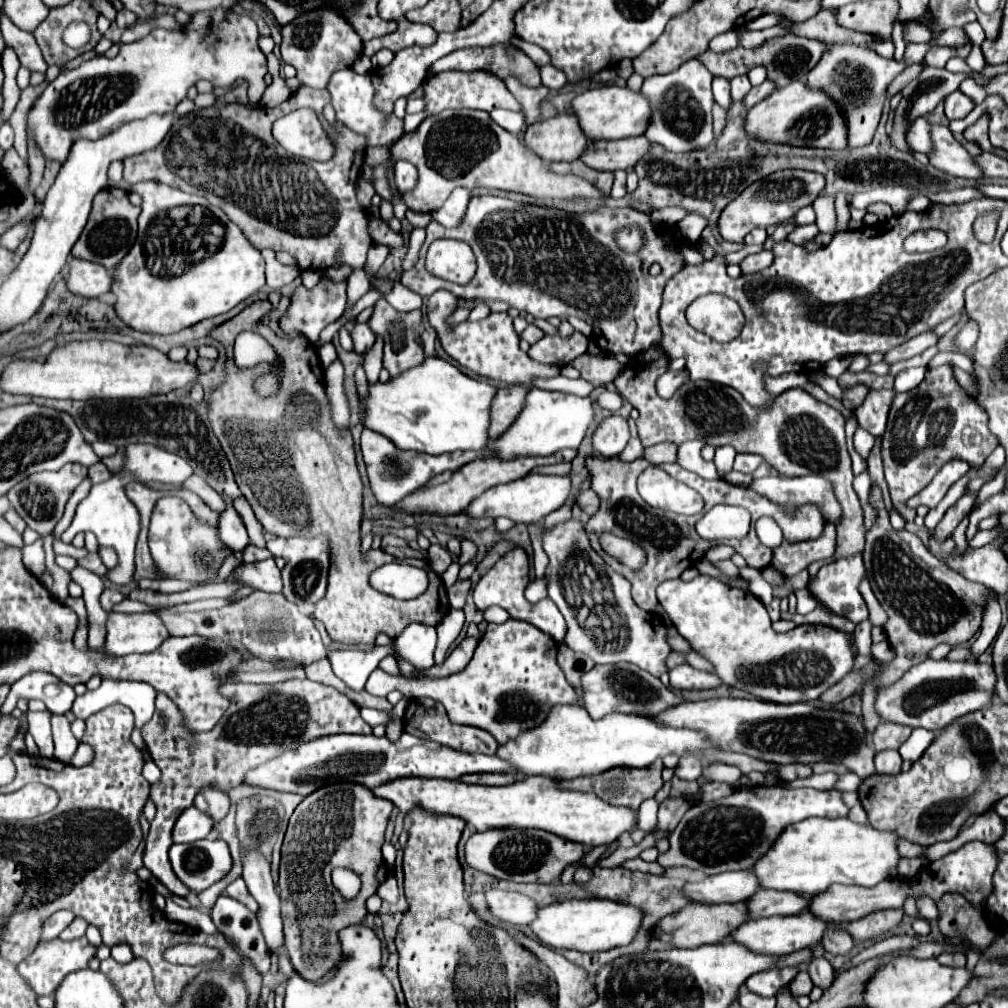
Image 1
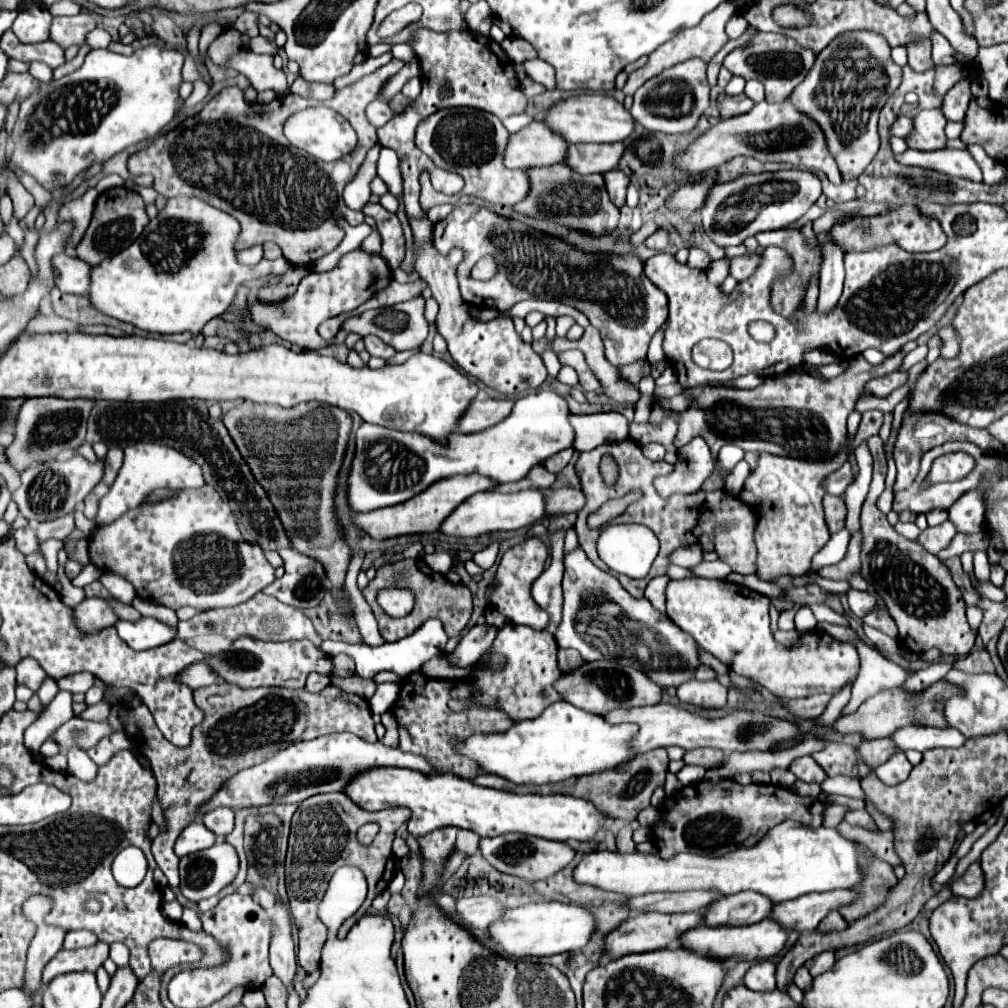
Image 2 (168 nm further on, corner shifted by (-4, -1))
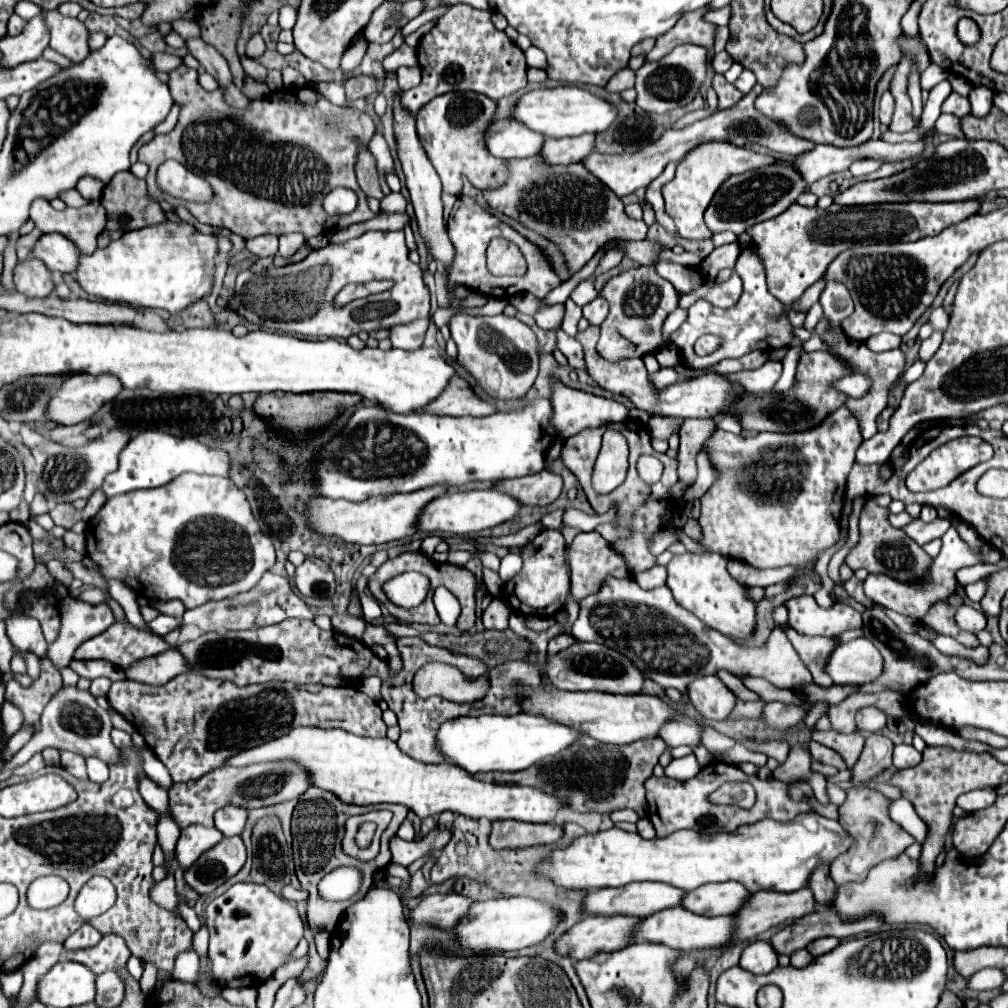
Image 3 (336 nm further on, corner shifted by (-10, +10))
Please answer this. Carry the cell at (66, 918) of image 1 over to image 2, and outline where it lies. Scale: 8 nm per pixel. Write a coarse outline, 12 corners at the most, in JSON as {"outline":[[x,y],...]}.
{"outline":[[37,925],[27,955],[27,985],[37,993],[41,969],[63,947],[65,929]]}

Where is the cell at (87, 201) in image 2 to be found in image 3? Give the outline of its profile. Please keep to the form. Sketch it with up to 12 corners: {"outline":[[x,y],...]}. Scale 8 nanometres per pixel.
{"outline":[[35,200],[31,220],[41,232],[59,232],[81,254],[97,250],[105,228],[99,200],[63,212]]}

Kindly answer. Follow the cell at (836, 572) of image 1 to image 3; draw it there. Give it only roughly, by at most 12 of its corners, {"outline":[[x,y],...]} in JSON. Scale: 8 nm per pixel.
{"outline":[[949,528],[923,580],[903,584],[869,574],[865,594],[899,614],[921,620],[957,592],[955,572],[997,564],[985,544],[973,552]]}

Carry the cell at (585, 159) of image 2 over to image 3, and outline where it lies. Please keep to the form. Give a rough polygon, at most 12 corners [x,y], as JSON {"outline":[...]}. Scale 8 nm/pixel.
{"outline":[[593,134],[545,140],[547,164],[581,162],[593,152]]}

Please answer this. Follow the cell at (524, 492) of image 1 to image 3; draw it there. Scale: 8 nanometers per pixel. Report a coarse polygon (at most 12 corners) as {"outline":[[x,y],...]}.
{"outline":[[497,490],[443,494],[423,508],[417,532],[481,532],[521,504]]}

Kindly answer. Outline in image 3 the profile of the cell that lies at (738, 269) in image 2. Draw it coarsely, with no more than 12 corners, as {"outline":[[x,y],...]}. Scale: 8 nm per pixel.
{"outline":[[737,242],[719,246],[699,264],[705,280],[733,268]]}

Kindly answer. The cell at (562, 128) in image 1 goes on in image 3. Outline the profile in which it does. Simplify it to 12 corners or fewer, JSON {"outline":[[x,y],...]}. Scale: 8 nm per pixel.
{"outline":[[515,120],[487,128],[485,146],[495,158],[539,154],[543,136]]}

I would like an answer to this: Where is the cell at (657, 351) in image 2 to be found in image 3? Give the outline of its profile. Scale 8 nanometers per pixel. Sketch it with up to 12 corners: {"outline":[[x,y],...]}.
{"outline":[[733,274],[725,284],[707,282],[683,294],[681,308],[705,298],[713,306],[731,308],[741,296],[741,278]]}

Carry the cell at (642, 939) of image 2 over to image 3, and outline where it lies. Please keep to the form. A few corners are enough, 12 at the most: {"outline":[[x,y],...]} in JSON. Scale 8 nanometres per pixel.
{"outline":[[585,916],[555,952],[583,960],[631,942],[635,916]]}

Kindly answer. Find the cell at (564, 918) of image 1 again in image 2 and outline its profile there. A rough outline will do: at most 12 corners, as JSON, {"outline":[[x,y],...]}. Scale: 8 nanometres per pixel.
{"outline":[[581,905],[509,909],[489,933],[511,957],[579,951],[595,933]]}

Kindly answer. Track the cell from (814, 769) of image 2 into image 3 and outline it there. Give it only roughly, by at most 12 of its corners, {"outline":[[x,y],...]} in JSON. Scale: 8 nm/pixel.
{"outline":[[811,742],[813,760],[845,770],[843,760],[835,750]]}

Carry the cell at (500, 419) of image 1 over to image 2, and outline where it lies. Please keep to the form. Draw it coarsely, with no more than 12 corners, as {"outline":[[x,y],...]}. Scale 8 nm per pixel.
{"outline":[[481,391],[461,417],[459,433],[477,433],[501,423],[513,409],[509,399]]}

